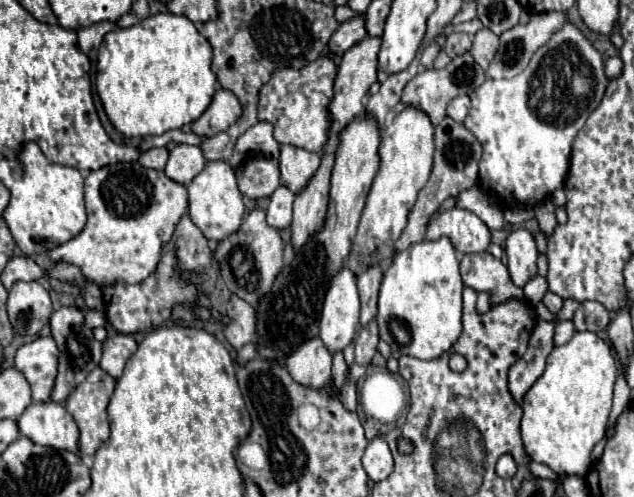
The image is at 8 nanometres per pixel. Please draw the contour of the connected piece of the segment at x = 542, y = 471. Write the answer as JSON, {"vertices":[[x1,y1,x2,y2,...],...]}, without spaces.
{"vertices":[[533,460,527,462,527,470,529,470,533,476,537,476,537,478,557,478,557,474,555,474,551,468,547,468,547,466,543,466,543,464,537,464,537,462,533,462]]}

